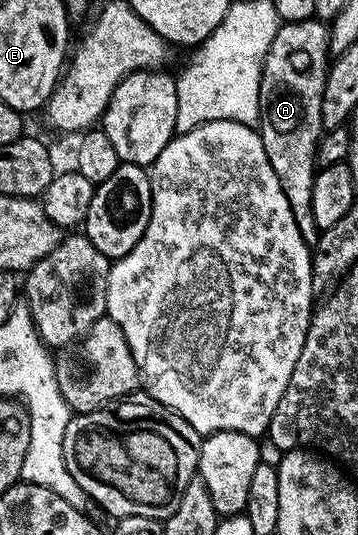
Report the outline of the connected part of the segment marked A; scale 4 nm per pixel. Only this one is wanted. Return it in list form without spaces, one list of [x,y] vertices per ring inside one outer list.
[[[285,24],[278,39],[274,39],[274,47],[270,47],[270,55],[266,55],[260,76],[258,128],[262,147],[266,147],[266,159],[270,159],[270,167],[274,167],[278,187],[282,187],[282,195],[286,195],[286,207],[290,207],[294,227],[298,227],[298,237],[310,259],[315,258],[325,231],[314,215],[314,195],[322,168],[322,149],[315,127],[322,80],[321,38],[321,30],[315,24]]]

